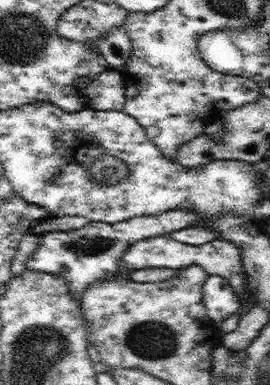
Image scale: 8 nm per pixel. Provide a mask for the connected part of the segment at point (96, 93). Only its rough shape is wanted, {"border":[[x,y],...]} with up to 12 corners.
{"border":[[106,68],[84,90],[86,110],[122,112],[126,84]]}

